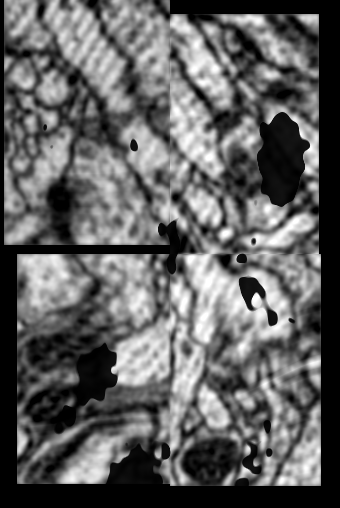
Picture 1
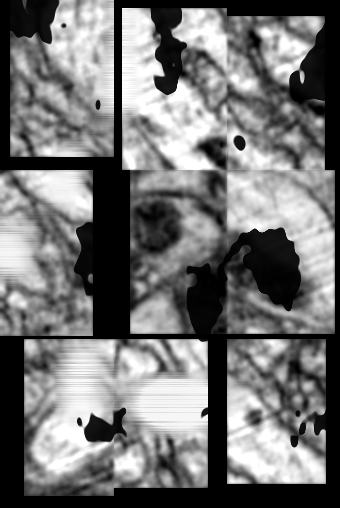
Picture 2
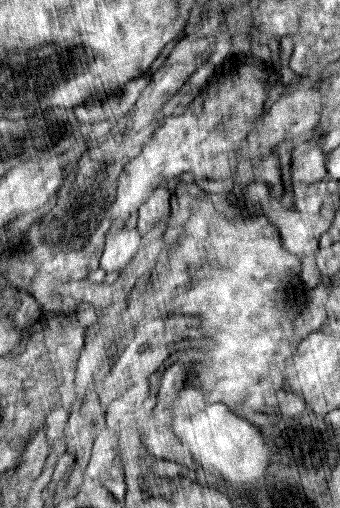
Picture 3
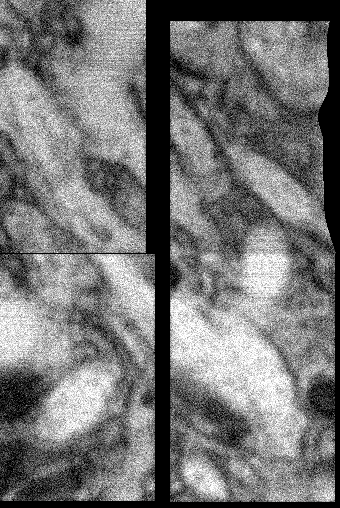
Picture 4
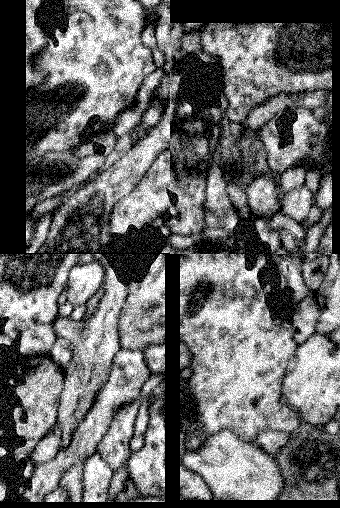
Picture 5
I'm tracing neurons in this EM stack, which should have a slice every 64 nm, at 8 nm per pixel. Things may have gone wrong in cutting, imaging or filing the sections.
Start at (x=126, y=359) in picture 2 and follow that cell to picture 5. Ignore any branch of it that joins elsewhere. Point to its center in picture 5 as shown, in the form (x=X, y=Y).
(x=262, y=199)

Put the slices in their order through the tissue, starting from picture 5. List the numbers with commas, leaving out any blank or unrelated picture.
5, 3, 1, 4, 2

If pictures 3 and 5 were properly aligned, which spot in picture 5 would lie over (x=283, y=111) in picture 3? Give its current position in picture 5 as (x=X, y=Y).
(x=231, y=162)

